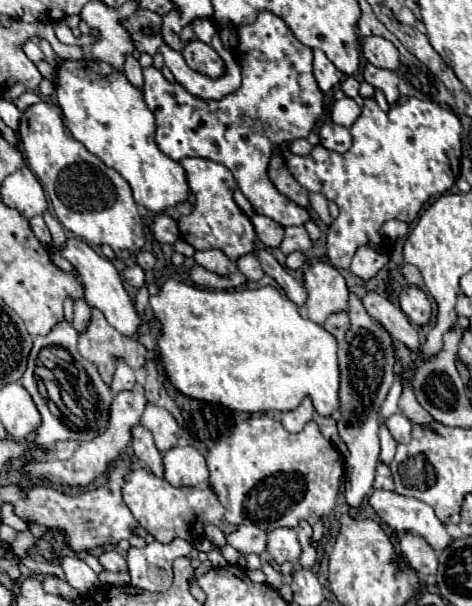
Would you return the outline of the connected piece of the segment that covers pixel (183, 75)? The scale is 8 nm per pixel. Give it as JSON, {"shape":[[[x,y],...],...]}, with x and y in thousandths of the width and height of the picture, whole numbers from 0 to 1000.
{"shape":[[[462,56],[449,59],[449,79],[475,96],[479,102],[479,125],[466,125],[462,132],[445,132],[441,125],[428,125],[398,112],[390,92],[364,79],[343,76],[339,86],[347,92],[347,106],[360,112],[369,129],[415,162],[428,165],[470,165],[475,158],[500,152],[508,145],[508,112],[500,106],[500,96],[487,83],[470,76],[470,66]]]}

